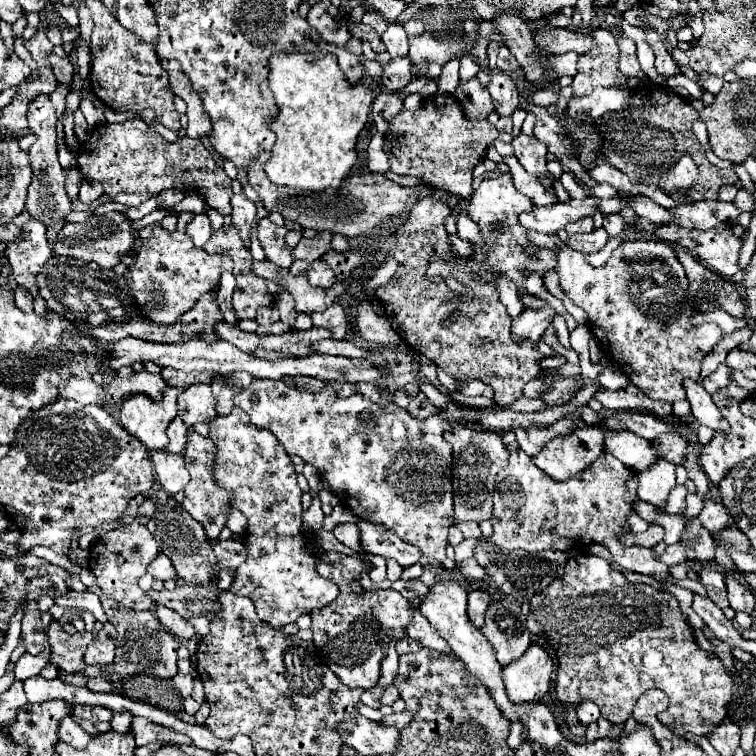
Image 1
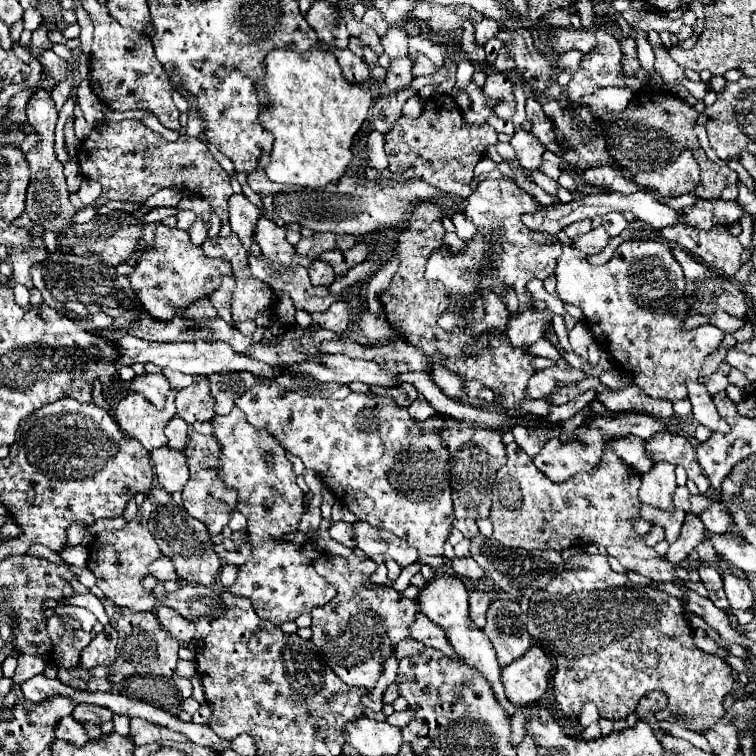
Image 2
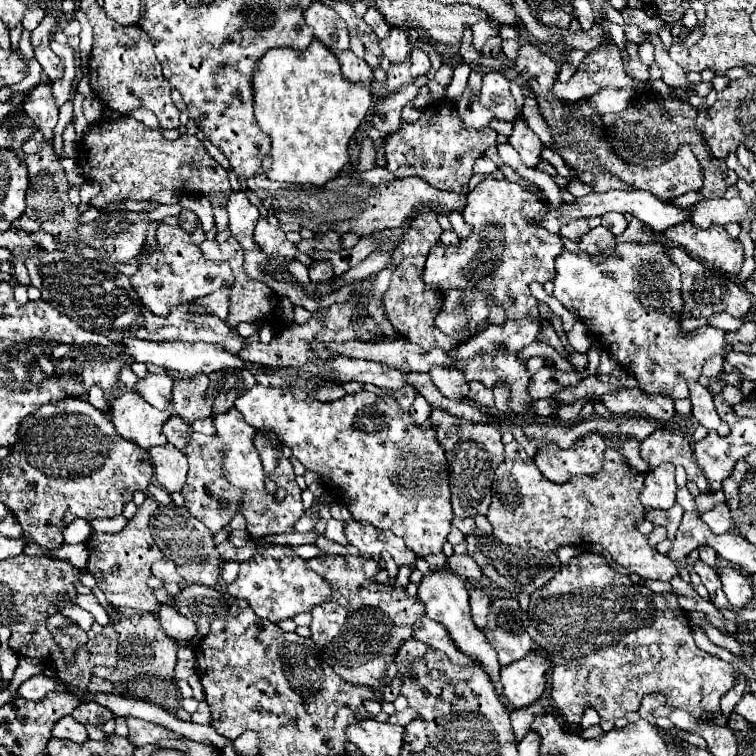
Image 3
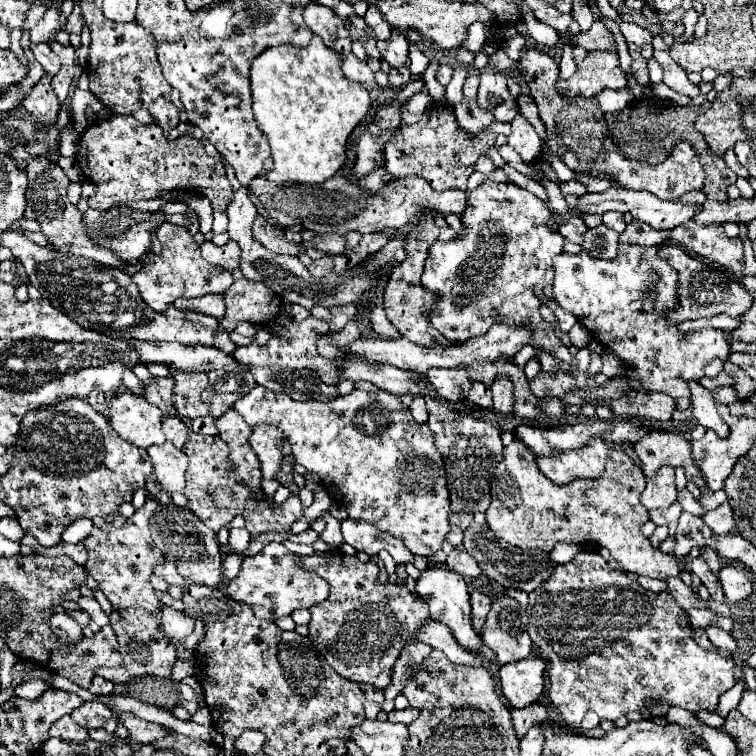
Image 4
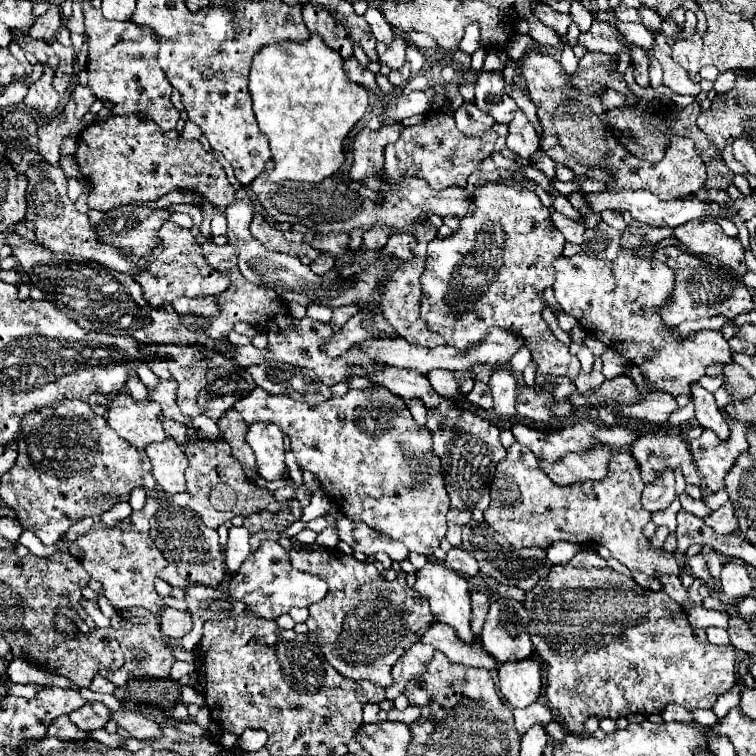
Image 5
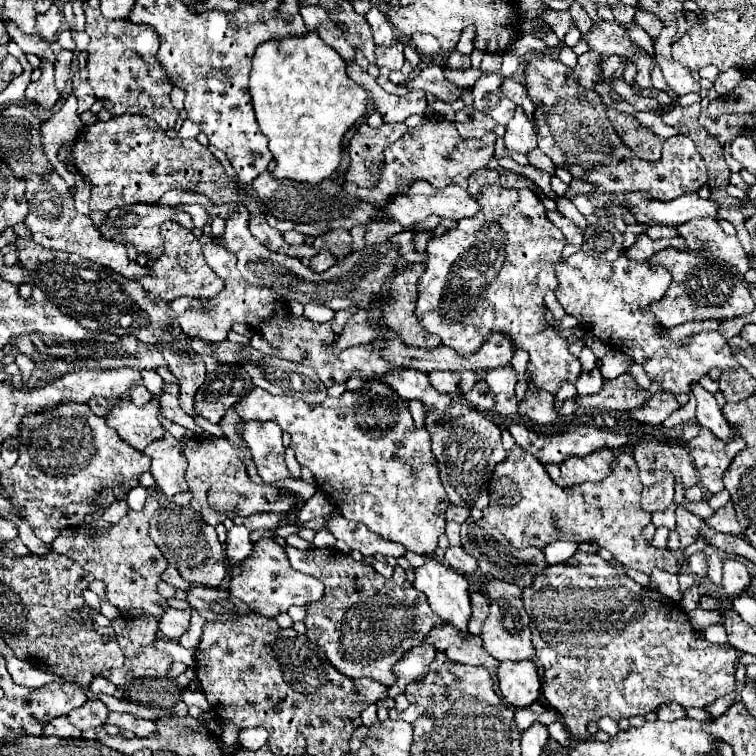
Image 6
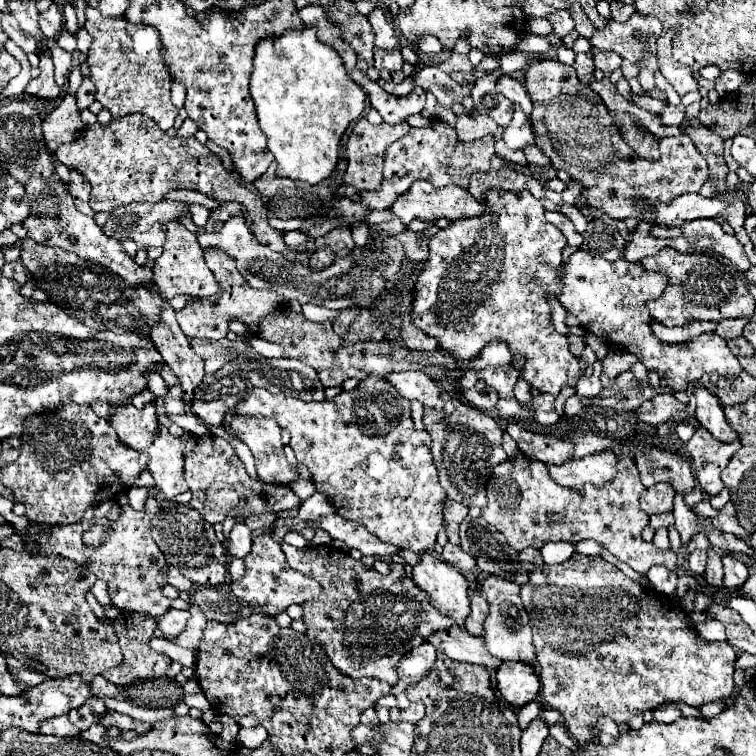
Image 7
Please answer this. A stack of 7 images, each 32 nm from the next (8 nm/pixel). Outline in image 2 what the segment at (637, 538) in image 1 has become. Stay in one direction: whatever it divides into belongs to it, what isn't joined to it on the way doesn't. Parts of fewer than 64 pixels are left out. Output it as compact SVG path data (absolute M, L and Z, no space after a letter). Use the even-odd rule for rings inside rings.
M652 526L647 534L642 535L642 538L648 546L654 546L660 542L660 540L664 540L664 528Z

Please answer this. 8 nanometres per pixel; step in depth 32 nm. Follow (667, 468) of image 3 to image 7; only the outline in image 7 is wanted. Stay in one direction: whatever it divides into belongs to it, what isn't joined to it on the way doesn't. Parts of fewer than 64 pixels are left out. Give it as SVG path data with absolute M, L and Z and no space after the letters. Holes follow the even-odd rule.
M668 482L654 484L650 488L644 488L640 496L640 508L646 514L664 514L672 510L672 500L674 500L674 488Z

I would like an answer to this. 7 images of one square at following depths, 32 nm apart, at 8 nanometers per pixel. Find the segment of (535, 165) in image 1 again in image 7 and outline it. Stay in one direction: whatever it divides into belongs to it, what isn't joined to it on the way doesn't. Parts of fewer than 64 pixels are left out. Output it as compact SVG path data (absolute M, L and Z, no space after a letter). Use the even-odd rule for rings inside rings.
M516 104L514 106L514 118L512 122L504 128L504 142L512 150L524 150L526 146L536 144L536 136L532 130L532 124L528 116L522 112L522 108Z

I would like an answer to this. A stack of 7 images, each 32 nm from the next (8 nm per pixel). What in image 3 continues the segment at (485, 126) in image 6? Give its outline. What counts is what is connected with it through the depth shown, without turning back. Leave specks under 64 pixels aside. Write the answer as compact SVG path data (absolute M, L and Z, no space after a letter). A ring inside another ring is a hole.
M464 92L458 100L458 114L464 126L468 128L482 128L492 120L492 112L488 108L482 108L478 94Z

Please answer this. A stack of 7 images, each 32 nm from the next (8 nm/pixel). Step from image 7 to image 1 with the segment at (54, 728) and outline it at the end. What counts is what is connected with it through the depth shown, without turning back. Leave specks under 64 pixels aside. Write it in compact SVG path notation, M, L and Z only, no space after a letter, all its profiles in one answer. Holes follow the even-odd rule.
M66 716L62 722L60 722L60 730L58 730L58 736L62 742L74 746L74 748L86 748L88 742L92 740L92 736L88 732L84 732L70 716Z

